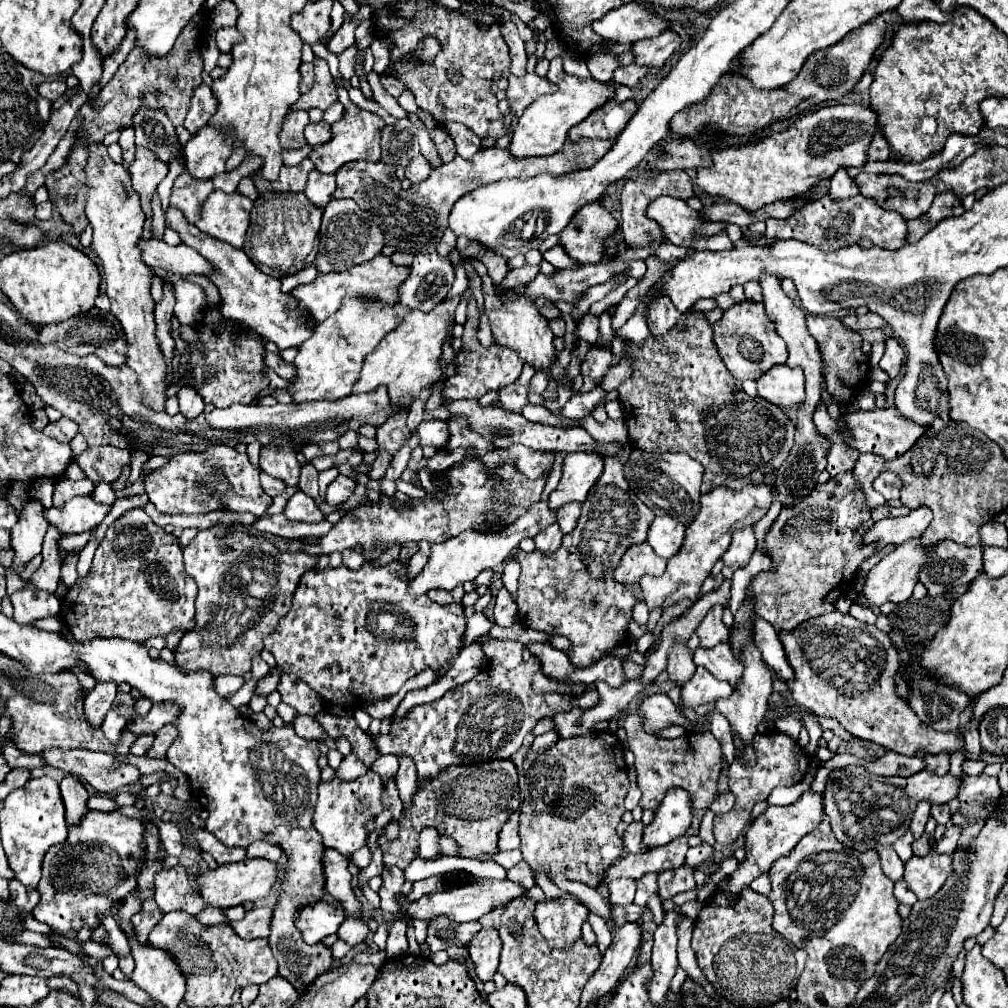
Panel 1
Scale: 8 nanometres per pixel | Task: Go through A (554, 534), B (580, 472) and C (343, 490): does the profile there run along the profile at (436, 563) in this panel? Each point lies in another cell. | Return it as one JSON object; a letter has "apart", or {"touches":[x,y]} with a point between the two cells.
{"A":{"touches":[544,530]},"B":{"touches":[551,507]},"C":"apart"}

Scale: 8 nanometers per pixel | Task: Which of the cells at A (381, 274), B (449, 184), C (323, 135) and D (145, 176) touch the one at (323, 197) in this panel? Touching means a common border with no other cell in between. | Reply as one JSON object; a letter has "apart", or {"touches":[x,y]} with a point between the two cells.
{"A":"apart","B":{"touches":[335,186]},"C":"apart","D":"apart"}

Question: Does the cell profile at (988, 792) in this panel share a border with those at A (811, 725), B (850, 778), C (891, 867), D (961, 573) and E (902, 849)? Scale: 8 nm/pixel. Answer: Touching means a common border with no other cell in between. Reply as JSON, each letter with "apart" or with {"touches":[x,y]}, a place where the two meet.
{"A":"apart","B":{"touches":[959,787]},"C":"apart","D":"apart","E":"apart"}

